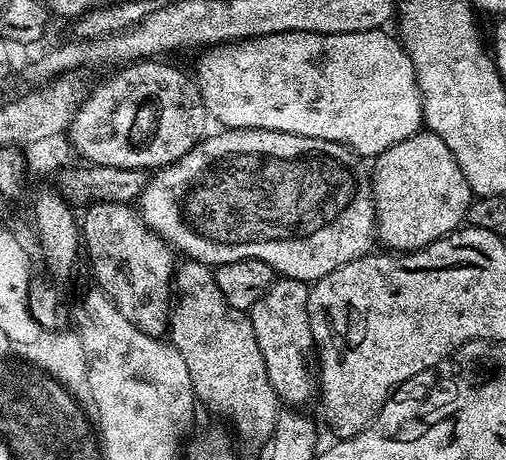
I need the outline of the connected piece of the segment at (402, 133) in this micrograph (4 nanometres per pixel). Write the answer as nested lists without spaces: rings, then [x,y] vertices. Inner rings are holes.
[[[379,29],[377,31],[353,31],[352,33],[342,31],[338,35],[322,35],[319,31],[281,31],[271,35],[255,35],[253,39],[207,46],[198,61],[198,75],[196,74],[198,92],[202,94],[207,116],[213,122],[215,119],[216,122],[222,123],[218,125],[226,129],[255,127],[269,131],[283,131],[300,137],[316,137],[324,141],[342,143],[363,157],[377,157],[380,153],[384,153],[384,149],[419,134],[424,127],[422,90],[418,88],[418,78],[414,72],[410,54],[406,52],[406,48],[402,46],[401,42],[395,36],[393,39],[388,32],[389,30]]]

